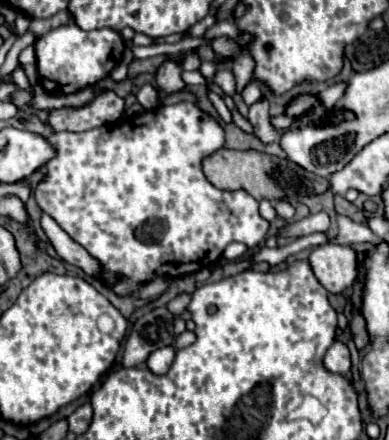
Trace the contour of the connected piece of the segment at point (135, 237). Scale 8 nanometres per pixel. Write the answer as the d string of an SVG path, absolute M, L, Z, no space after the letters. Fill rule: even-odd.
M178 101L174 105L164 105L164 107L146 111L144 115L136 117L136 123L134 123L134 119L122 119L120 125L102 125L100 129L88 129L84 133L60 131L60 133L50 133L48 139L58 149L58 155L52 161L46 163L46 177L34 189L36 201L44 209L44 213L48 213L76 243L80 243L92 257L96 257L110 273L122 275L122 281L114 287L114 293L118 297L134 295L140 285L150 283L158 275L166 275L166 271L168 271L168 277L180 277L180 275L194 273L194 271L198 271L202 267L208 267L212 263L218 263L220 257L222 257L222 253L224 253L224 247L228 243L232 243L232 241L240 241L240 243L244 243L244 245L248 245L252 249L252 247L260 247L264 243L264 239L266 239L268 221L260 217L260 213L258 213L258 201L252 195L248 195L246 191L234 191L234 193L222 191L222 189L214 187L206 179L206 175L202 171L202 161L204 161L204 157L210 157L212 153L216 153L218 149L224 147L224 129L212 117L204 115L190 101Z

